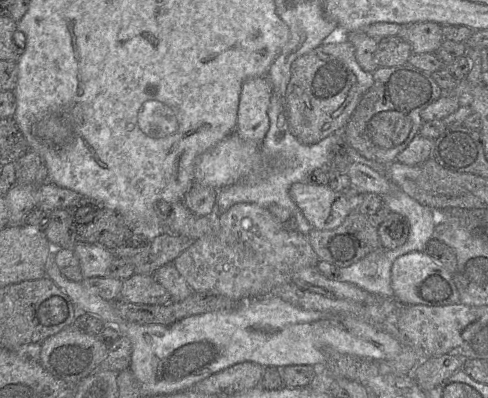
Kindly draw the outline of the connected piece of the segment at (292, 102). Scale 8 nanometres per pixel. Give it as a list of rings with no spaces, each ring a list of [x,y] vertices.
[[[348,40],[322,43],[300,56],[291,65],[291,76],[286,87],[286,117],[291,133],[306,145],[341,133],[373,82],[372,73],[359,66],[354,47]]]

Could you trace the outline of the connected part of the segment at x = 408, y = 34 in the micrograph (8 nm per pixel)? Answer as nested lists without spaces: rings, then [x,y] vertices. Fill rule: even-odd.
[[[435,22],[401,25],[398,36],[410,45],[412,53],[435,53],[444,40],[442,26]]]

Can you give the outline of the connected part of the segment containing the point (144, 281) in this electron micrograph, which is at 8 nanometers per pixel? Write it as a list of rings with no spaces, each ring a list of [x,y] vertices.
[[[134,273],[124,280],[119,298],[135,304],[165,304],[172,300],[169,292],[153,276]]]

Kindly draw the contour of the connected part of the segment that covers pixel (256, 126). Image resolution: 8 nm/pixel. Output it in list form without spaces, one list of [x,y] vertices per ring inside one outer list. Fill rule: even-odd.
[[[267,76],[247,79],[241,89],[237,125],[235,133],[245,140],[260,146],[269,130],[269,118],[267,115],[270,99],[272,95],[272,85]]]

